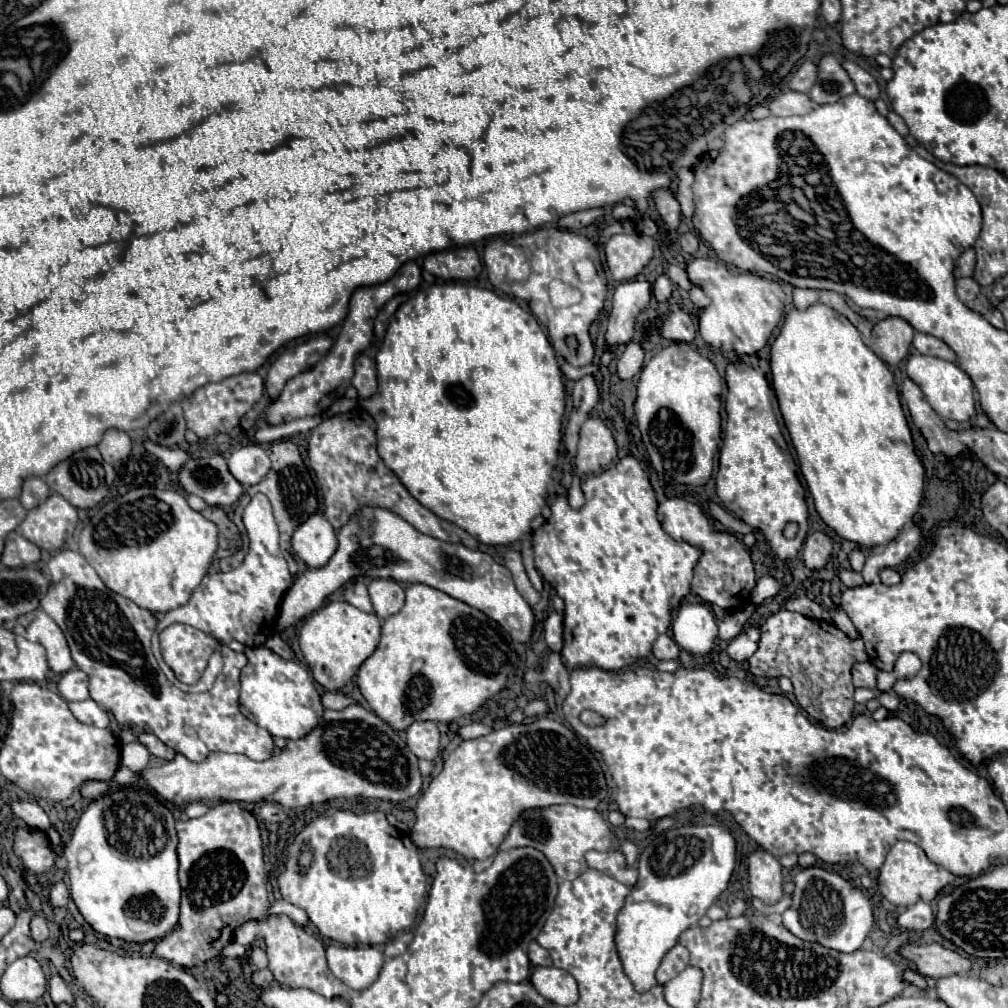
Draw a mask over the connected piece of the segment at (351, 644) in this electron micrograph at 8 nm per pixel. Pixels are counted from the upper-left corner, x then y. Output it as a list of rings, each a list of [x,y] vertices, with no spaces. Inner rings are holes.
[[[346,601],[326,603],[312,613],[300,629],[300,651],[314,675],[326,691],[338,691],[356,675],[356,669],[366,661],[380,641],[380,619],[376,613],[364,613]]]

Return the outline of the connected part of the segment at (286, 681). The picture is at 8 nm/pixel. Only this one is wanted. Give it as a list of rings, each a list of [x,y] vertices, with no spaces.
[[[248,647],[248,665],[240,673],[240,709],[260,727],[282,739],[304,737],[308,729],[314,729],[324,713],[320,693],[314,687],[314,679],[302,665],[286,661],[268,647]]]

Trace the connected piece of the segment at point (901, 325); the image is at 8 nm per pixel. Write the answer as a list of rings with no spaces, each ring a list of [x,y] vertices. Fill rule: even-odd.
[[[888,317],[872,329],[872,349],[888,365],[898,365],[910,351],[914,329],[900,317]]]

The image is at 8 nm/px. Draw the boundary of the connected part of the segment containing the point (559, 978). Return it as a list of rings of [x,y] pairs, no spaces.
[[[534,967],[530,977],[534,989],[556,1005],[574,1005],[578,997],[576,979],[558,967]]]

